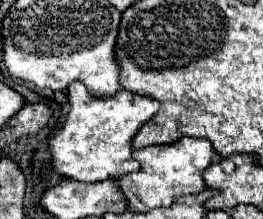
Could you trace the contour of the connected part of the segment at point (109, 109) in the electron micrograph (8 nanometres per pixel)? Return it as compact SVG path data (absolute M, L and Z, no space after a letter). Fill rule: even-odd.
M72 82L68 86L68 102L70 110L64 126L48 140L52 158L50 166L56 174L78 182L100 182L116 180L116 176L124 176L140 168L132 158L130 142L140 126L160 110L156 100L126 90L120 90L110 98L94 98L88 96L84 84Z

